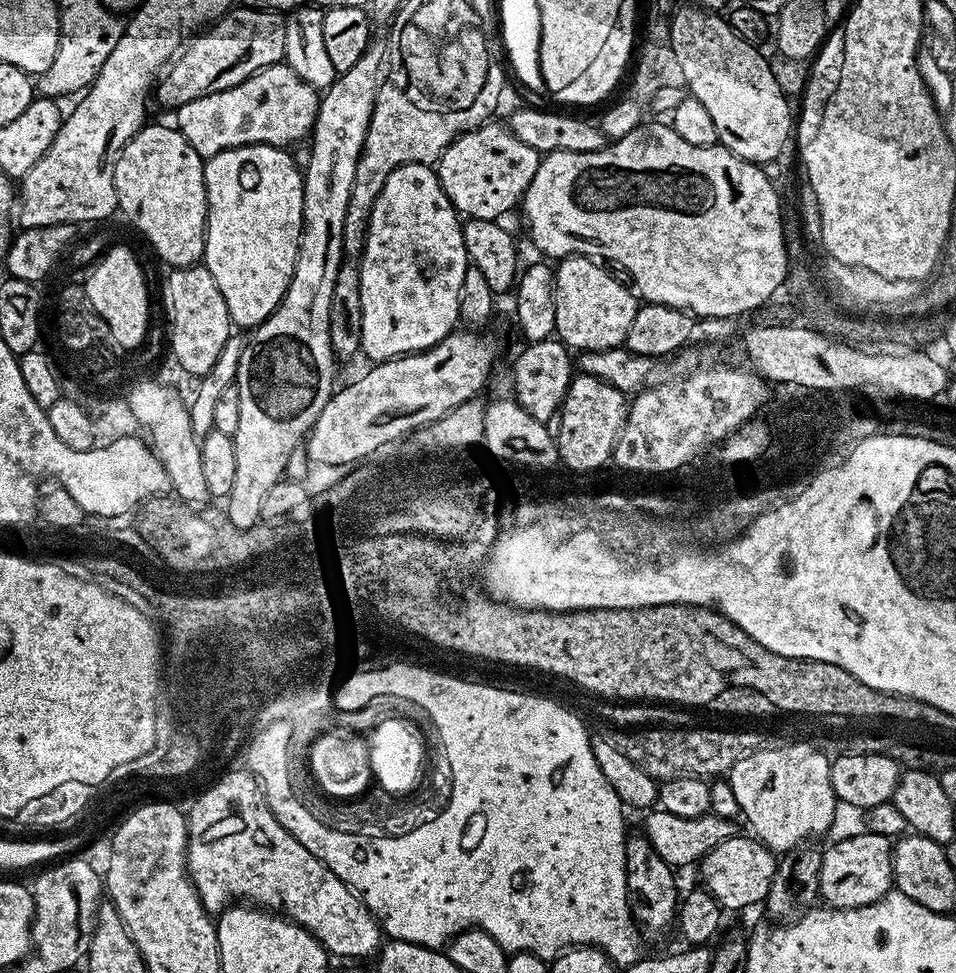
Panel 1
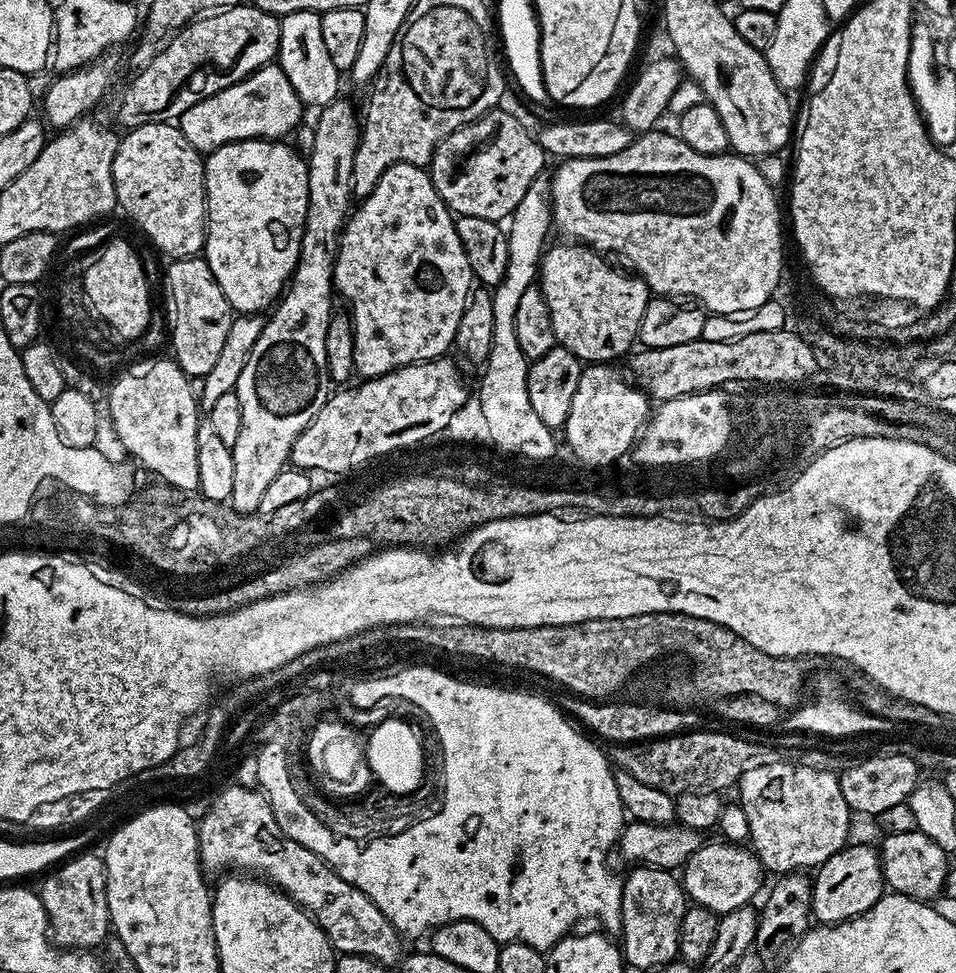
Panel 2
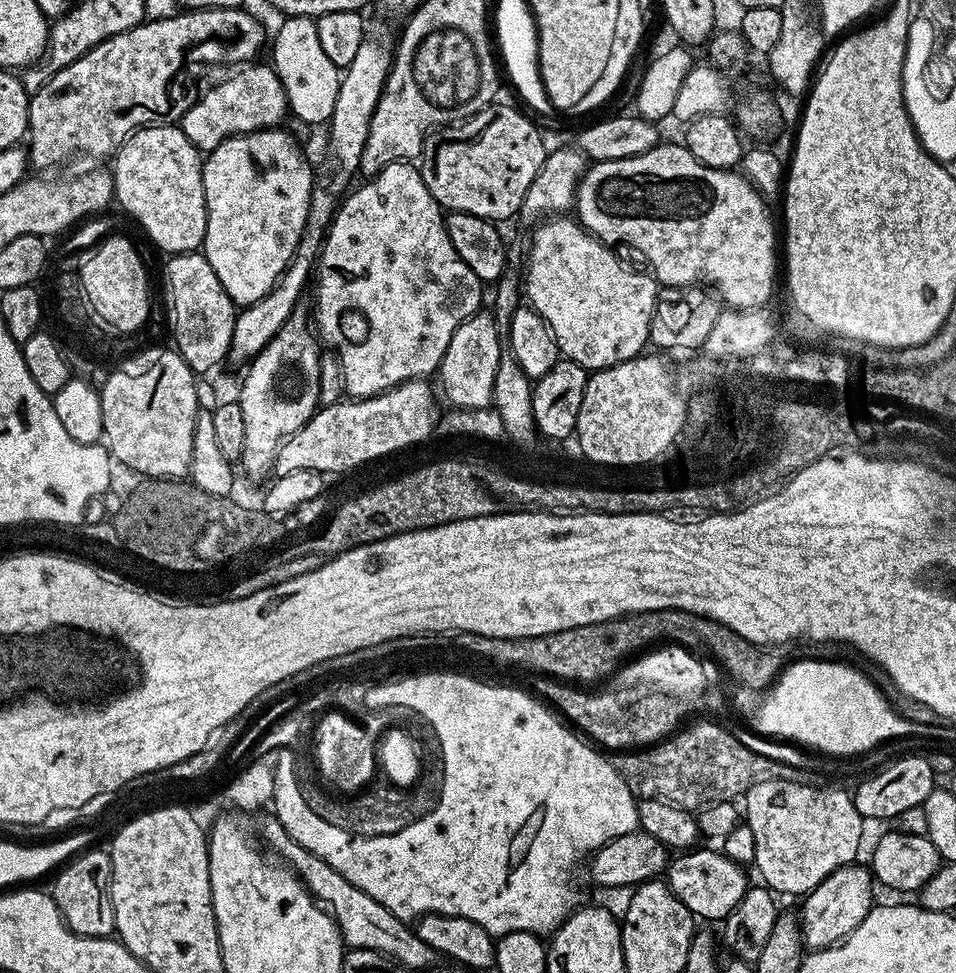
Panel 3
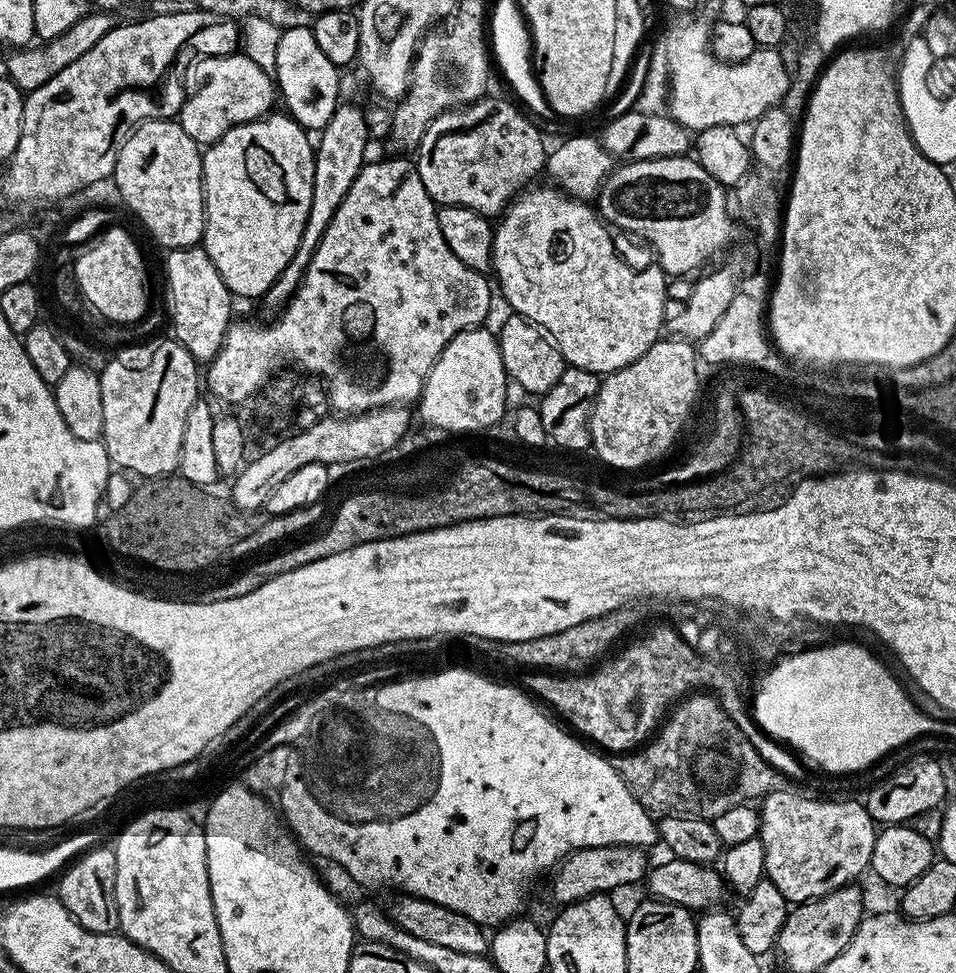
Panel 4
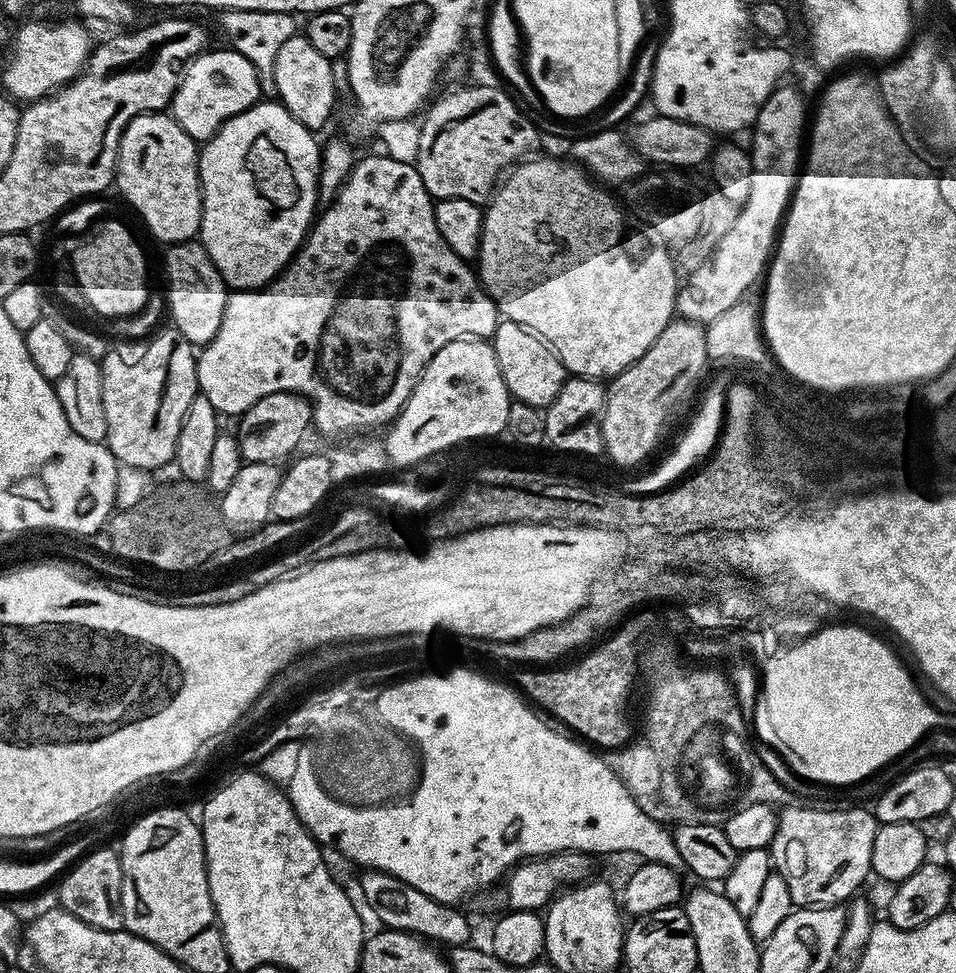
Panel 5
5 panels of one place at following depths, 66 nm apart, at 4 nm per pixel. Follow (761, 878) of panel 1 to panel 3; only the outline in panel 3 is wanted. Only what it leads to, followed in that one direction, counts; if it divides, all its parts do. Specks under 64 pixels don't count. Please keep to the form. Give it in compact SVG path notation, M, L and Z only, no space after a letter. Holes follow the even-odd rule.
M701 847L699 850L688 850L685 851L683 854L677 855L680 856L671 861L669 863L667 869L666 869L666 883L668 885L669 890L671 890L676 897L682 902L682 906L686 906L686 910L690 910L693 914L693 917L699 918L700 916L702 919L704 919L704 922L710 922L706 920L720 920L719 922L727 921L728 916L734 909L738 907L738 905L742 902L742 898L747 894L749 887L750 887L750 881L748 881L748 876L743 867L739 864L735 864L734 861L729 856L724 855L723 851L716 850L716 852L711 852L710 849Z

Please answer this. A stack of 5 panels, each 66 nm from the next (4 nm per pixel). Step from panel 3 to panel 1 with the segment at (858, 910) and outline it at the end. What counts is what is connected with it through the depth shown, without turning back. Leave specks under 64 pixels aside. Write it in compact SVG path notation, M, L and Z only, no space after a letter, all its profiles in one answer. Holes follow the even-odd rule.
M866 831L857 837L837 839L823 849L820 893L829 908L861 908L878 902L893 891L893 841L882 834Z

